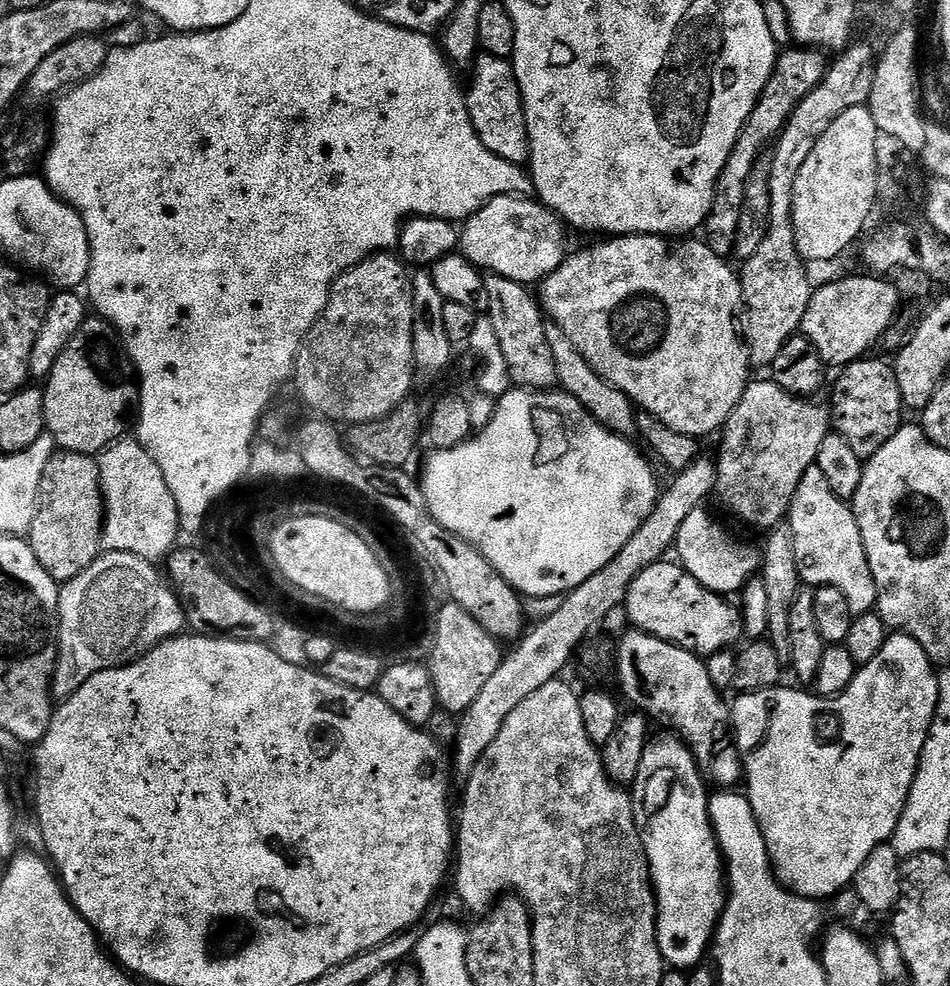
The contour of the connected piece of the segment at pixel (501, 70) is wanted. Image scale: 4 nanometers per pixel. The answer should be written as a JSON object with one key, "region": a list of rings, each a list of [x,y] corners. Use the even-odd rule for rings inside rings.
{"region":[[[484,52],[477,55],[470,71],[472,81],[466,84],[468,113],[478,138],[482,138],[482,146],[486,146],[490,154],[498,154],[498,158],[506,162],[527,165],[530,142],[526,130],[522,94],[511,60],[503,60],[494,54]]]}

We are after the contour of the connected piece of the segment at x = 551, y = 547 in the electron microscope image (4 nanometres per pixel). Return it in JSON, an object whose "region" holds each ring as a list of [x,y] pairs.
{"region":[[[513,387],[496,400],[496,413],[492,421],[479,429],[467,442],[450,450],[429,451],[428,461],[424,464],[424,476],[421,475],[419,481],[428,509],[434,514],[437,522],[446,526],[446,530],[450,530],[458,538],[470,542],[470,546],[477,548],[482,558],[486,558],[486,562],[490,562],[490,566],[494,566],[494,570],[498,570],[498,574],[502,574],[502,578],[506,578],[506,582],[516,589],[521,597],[560,598],[582,586],[586,578],[598,574],[598,570],[602,570],[602,566],[606,566],[606,562],[610,562],[610,558],[614,558],[614,554],[618,554],[618,550],[622,550],[622,546],[630,542],[634,530],[638,530],[638,526],[642,526],[642,522],[650,518],[650,510],[654,510],[656,500],[662,491],[662,484],[656,481],[656,472],[652,469],[653,461],[648,461],[632,443],[629,437],[619,436],[599,424],[578,402],[578,398],[574,398],[568,392]]]}

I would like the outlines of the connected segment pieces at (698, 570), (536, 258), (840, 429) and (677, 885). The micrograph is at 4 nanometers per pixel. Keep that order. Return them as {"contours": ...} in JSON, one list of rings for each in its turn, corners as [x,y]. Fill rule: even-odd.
{"contours":[[[[703,507],[695,508],[690,518],[686,518],[682,526],[678,526],[674,545],[675,559],[681,568],[685,568],[698,583],[709,588],[711,592],[739,593],[759,573],[761,549],[751,548],[750,545],[735,540],[710,513],[704,511]]],[[[499,196],[484,204],[463,223],[459,249],[461,255],[481,271],[532,286],[560,268],[568,255],[564,232],[566,228],[560,217],[538,200]]],[[[865,358],[855,360],[852,364],[843,365],[840,377],[832,388],[830,403],[830,424],[835,435],[846,438],[854,449],[854,454],[863,461],[882,450],[890,438],[905,423],[906,409],[902,402],[902,390],[898,390],[896,369],[884,360]]],[[[664,735],[668,736],[661,740],[653,739],[646,754],[642,754],[642,770],[638,770],[638,778],[631,785],[630,795],[652,875],[652,889],[656,892],[656,933],[660,953],[664,956],[665,965],[676,970],[692,970],[709,951],[716,924],[724,911],[726,869],[716,846],[716,835],[712,833],[712,821],[708,819],[709,797],[704,796],[705,777],[696,765],[691,747],[675,735]]]]}

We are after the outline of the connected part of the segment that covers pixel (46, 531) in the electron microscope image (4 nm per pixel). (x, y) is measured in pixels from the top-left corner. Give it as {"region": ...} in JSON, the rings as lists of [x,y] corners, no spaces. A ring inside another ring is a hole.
{"region":[[[58,450],[46,462],[46,474],[42,474],[40,500],[36,504],[34,522],[27,534],[27,541],[34,550],[34,558],[42,562],[42,570],[50,574],[58,582],[67,582],[78,578],[82,570],[86,570],[102,554],[100,539],[103,536],[104,498],[99,482],[99,466],[91,456],[83,456],[77,452]]]}

